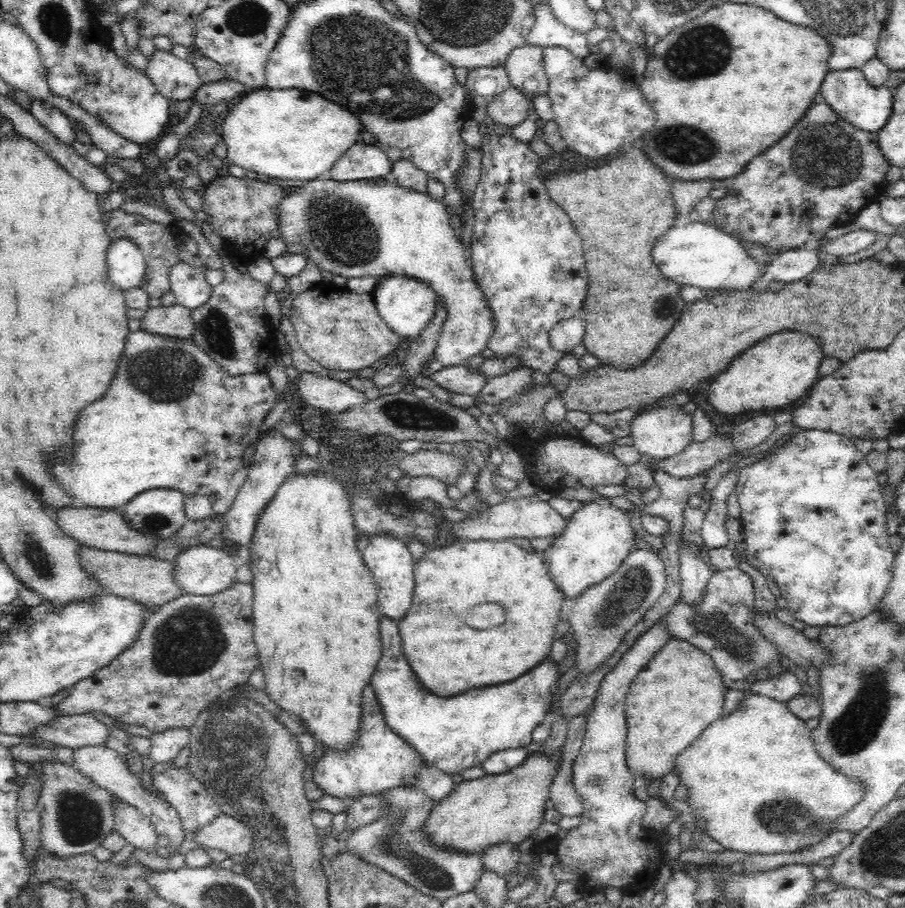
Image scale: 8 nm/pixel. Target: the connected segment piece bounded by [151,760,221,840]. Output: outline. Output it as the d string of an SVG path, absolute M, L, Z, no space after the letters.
M173 761L168 763L155 764L151 771L154 778L154 787L158 789L165 800L179 813L184 832L188 834L188 838L192 840L192 836L198 828L202 828L211 824L220 814L221 809L216 801L212 799L210 794L206 793L206 789L200 781L192 777L192 773L188 771L187 764L183 767L173 766Z

